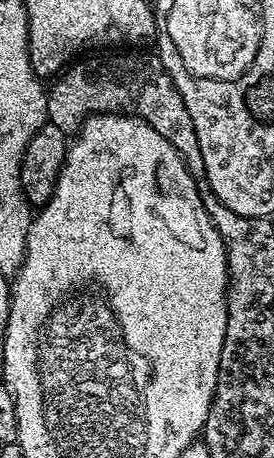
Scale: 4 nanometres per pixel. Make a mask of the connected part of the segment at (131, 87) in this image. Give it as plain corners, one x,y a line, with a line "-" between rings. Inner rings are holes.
105,51
100,55
85,55
74,60
52,82
54,85
48,86
45,95
48,124
59,127
59,131
66,135
73,135
80,129
85,118
94,113
138,117
155,127
159,135
172,140
193,174
204,174
199,143
195,139
195,127
191,123
191,115
187,115
183,95
179,95
161,60
152,52
145,52
149,51

